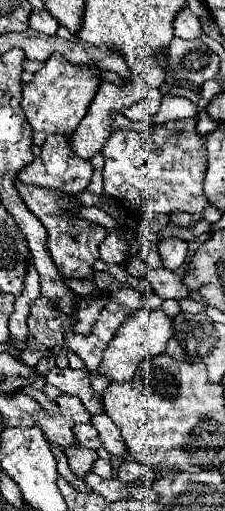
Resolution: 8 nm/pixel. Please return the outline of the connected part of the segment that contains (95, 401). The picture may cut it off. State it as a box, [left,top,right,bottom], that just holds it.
[45,368,103,414]

